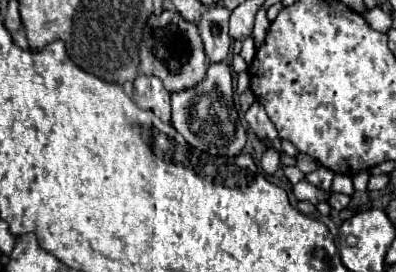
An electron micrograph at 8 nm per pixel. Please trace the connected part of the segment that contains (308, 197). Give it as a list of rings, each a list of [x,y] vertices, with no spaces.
[[[299,181],[295,187],[293,187],[293,195],[299,199],[299,201],[309,201],[313,205],[317,205],[319,201],[325,201],[325,193],[313,185],[309,185],[307,181]]]

